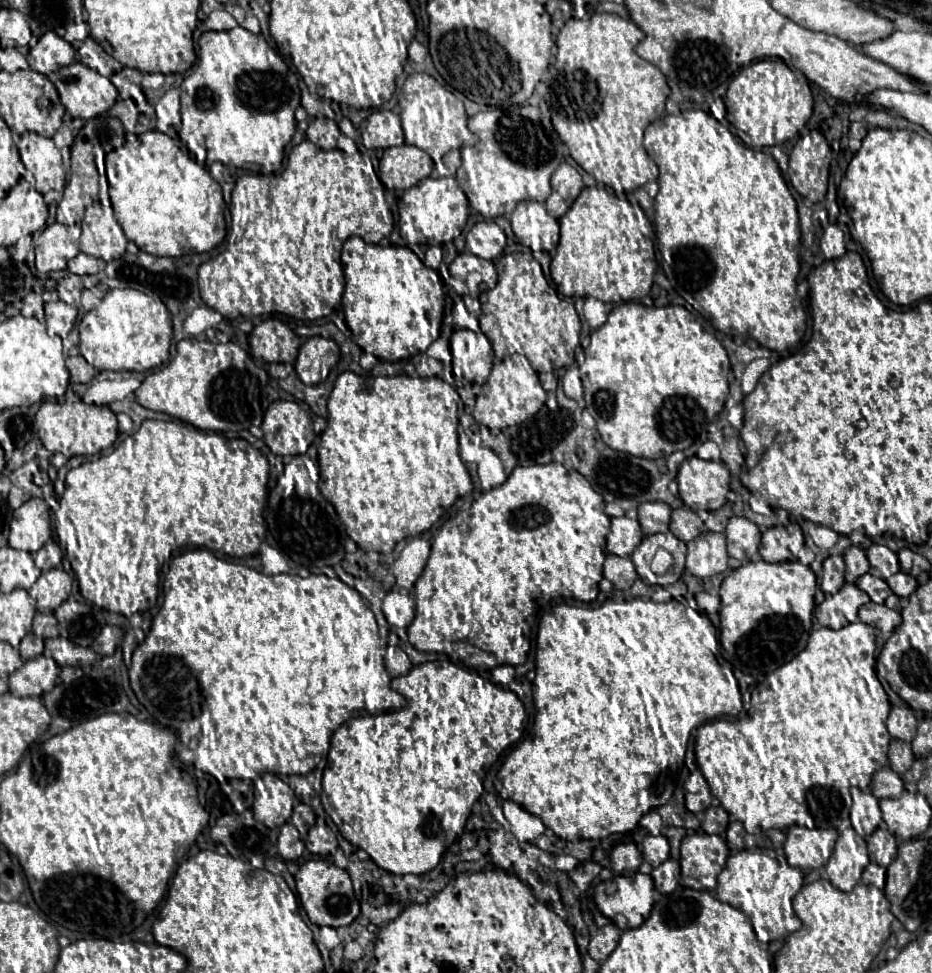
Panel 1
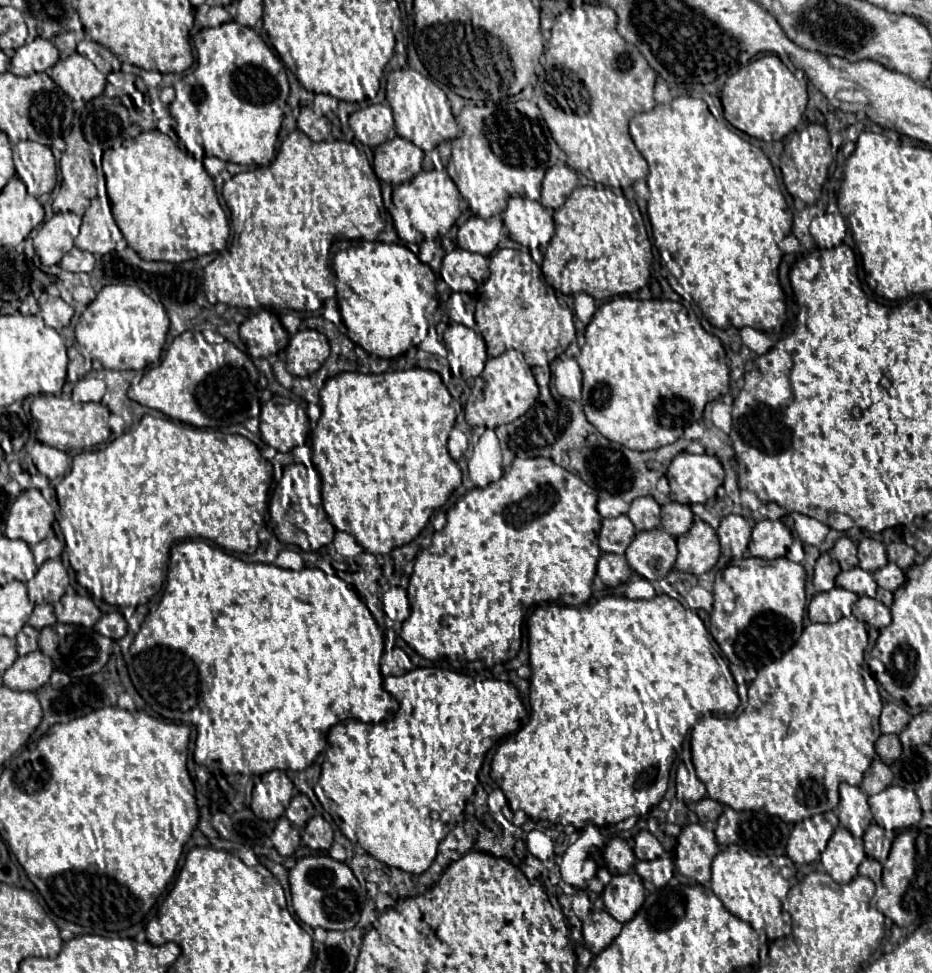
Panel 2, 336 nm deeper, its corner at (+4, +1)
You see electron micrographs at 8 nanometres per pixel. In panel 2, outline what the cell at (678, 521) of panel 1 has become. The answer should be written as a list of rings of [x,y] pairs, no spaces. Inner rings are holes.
[[[669,502],[661,506],[661,526],[673,538],[683,536],[691,528],[691,524],[693,524],[693,512],[687,504]]]

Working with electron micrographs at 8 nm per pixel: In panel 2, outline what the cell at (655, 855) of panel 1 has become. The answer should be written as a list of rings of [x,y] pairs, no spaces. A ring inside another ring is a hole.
[[[641,830],[635,836],[635,856],[637,860],[655,860],[663,856],[663,846],[649,830]]]

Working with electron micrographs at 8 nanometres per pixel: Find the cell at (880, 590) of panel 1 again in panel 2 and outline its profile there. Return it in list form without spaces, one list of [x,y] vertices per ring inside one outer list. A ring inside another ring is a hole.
[[[851,568],[847,572],[841,572],[835,580],[837,586],[849,590],[849,592],[855,592],[859,596],[869,596],[869,598],[875,598],[875,590],[877,590],[877,584],[873,580],[873,574],[863,570],[863,568]]]

